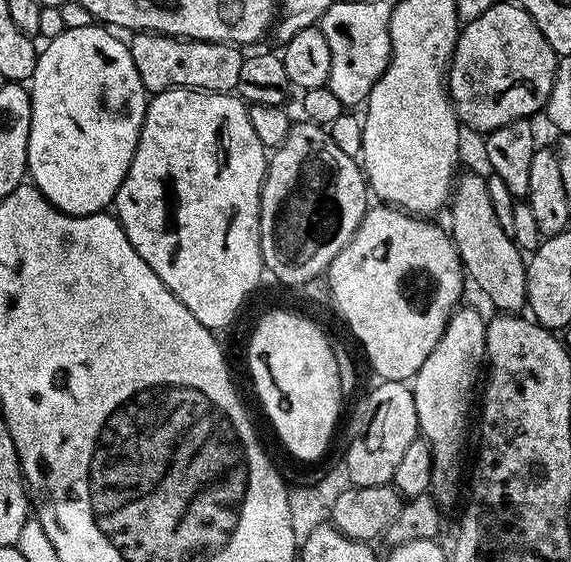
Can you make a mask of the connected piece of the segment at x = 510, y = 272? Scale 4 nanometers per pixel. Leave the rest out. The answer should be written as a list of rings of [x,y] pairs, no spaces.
[[[464,173],[457,178],[448,202],[448,232],[462,260],[465,276],[474,280],[475,287],[495,305],[495,310],[521,314],[527,308],[524,254],[510,236],[507,226],[496,219],[492,195],[488,195],[486,186],[487,178],[478,173]]]

